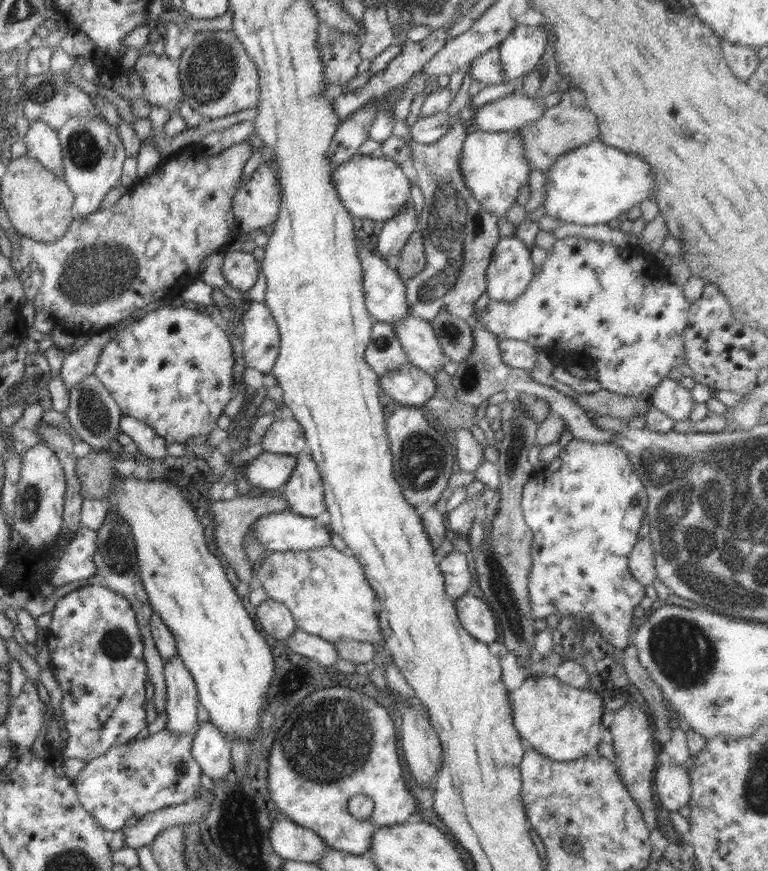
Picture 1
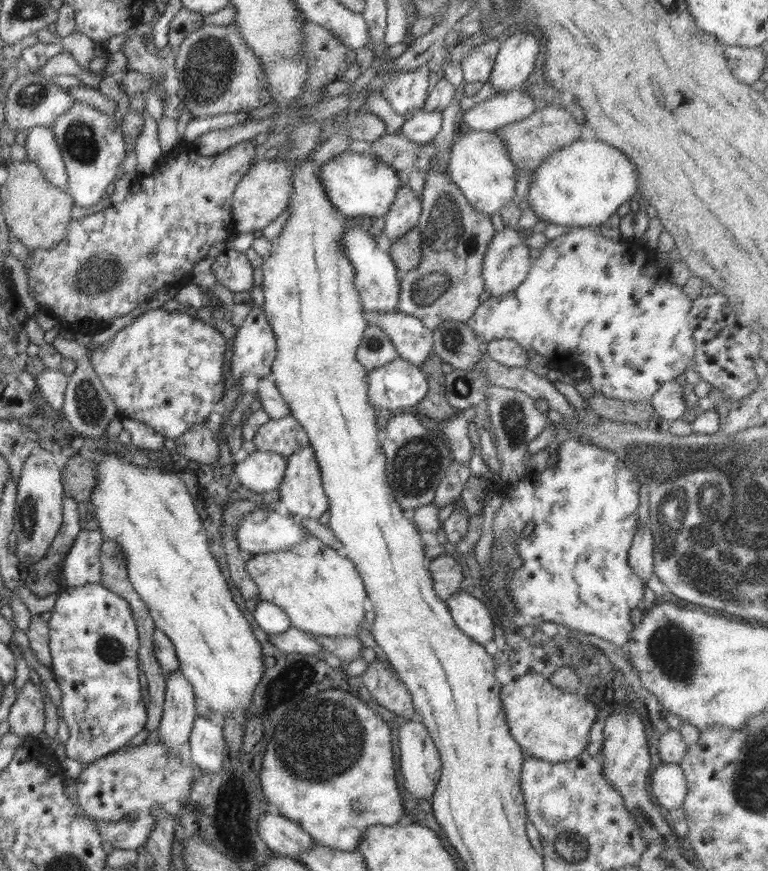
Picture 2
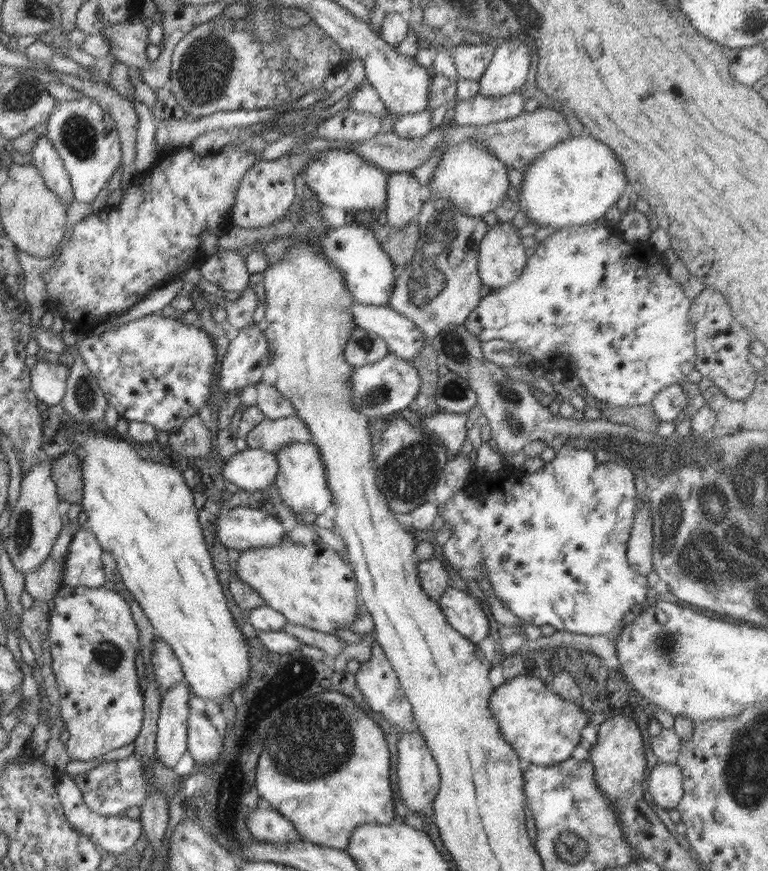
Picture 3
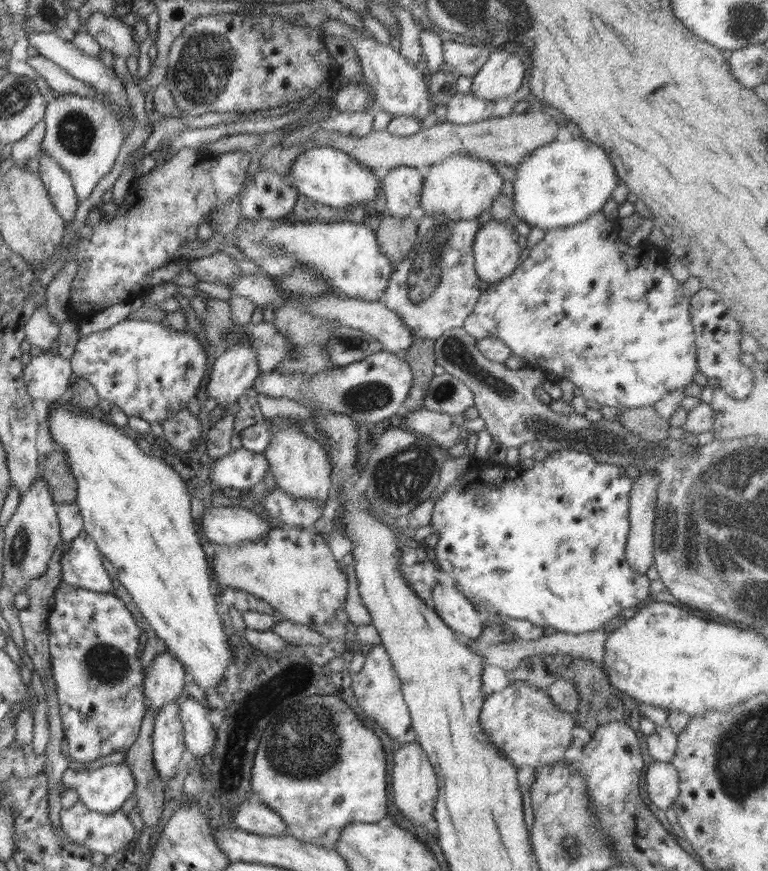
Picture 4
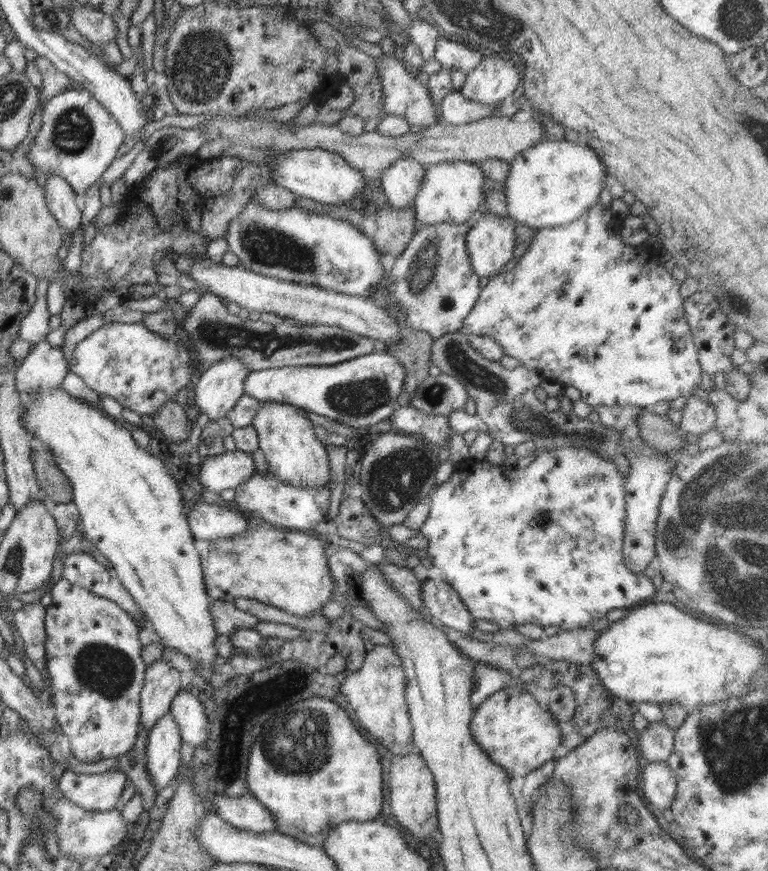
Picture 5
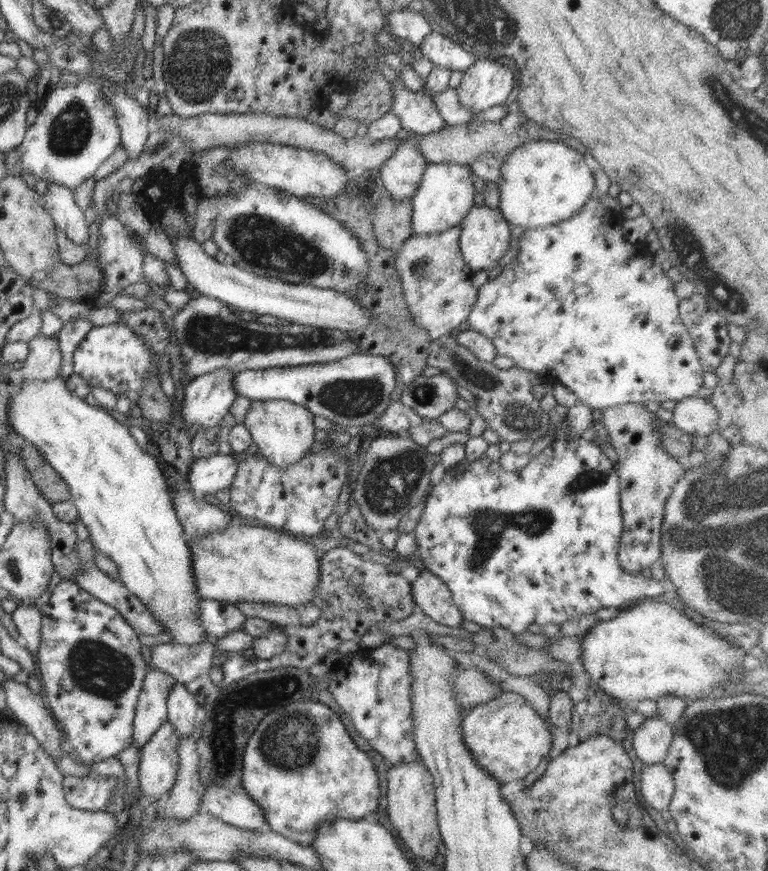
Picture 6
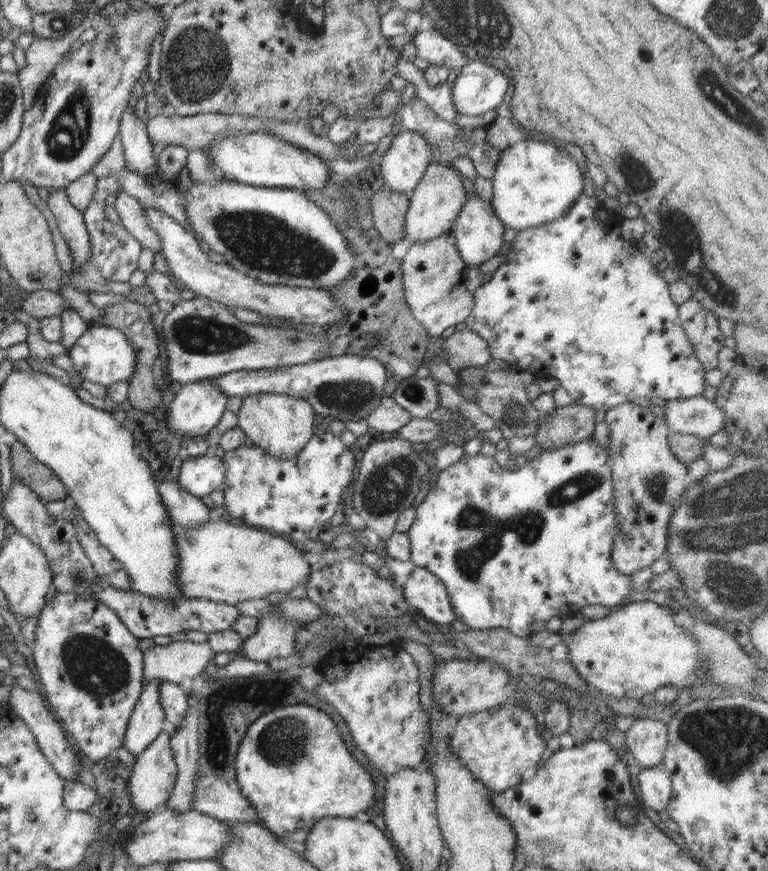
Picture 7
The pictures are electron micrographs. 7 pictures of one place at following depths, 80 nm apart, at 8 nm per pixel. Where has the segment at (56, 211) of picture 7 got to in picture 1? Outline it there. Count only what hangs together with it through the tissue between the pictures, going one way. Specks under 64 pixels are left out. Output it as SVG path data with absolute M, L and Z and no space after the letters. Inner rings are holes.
M37 120L30 123L23 140L26 144L28 157L35 158L44 168L63 177L62 147L57 131L45 122Z

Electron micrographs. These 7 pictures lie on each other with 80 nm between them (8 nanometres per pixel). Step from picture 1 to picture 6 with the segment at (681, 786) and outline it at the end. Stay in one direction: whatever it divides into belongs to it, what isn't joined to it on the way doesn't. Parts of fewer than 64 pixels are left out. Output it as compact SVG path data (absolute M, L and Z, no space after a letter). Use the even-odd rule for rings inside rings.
M664 763L645 765L640 774L640 794L645 805L662 811L669 808L675 782Z

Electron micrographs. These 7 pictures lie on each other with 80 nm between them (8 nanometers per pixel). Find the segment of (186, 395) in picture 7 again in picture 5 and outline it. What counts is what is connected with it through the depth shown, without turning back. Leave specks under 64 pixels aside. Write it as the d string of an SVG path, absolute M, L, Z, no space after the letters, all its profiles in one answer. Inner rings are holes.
M237 356L212 364L196 384L194 404L210 421L218 421L234 409L244 395L244 380L252 371Z

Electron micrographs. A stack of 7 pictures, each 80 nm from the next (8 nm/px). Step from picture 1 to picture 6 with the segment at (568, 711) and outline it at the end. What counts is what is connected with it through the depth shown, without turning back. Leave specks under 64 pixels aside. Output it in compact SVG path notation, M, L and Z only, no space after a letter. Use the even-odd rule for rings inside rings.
M501 692L498 698L472 708L461 720L464 744L488 774L504 786L522 780L532 772L552 748L552 733L545 718L540 717L514 692Z

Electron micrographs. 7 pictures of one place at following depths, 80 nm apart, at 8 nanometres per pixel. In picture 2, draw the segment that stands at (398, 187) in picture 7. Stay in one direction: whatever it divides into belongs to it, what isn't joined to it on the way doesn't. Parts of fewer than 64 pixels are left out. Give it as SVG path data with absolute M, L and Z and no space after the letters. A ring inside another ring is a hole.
M406 184L396 193L395 201L385 214L383 229L390 245L400 240L408 229L417 226L421 215L421 199L418 198Z

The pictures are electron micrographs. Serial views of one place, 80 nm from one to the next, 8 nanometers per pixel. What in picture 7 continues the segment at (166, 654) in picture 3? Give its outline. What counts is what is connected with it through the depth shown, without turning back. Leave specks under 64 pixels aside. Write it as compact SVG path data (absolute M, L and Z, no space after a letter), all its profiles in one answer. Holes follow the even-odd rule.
M155 678L143 685L139 701L130 715L123 747L136 757L144 752L162 731L162 722L165 719L159 695L159 684L162 681L164 680Z

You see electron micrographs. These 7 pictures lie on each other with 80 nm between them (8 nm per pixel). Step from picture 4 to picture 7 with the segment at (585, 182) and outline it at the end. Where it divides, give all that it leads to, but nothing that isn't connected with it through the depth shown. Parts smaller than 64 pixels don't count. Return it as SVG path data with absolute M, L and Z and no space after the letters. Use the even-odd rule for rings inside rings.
M522 138L501 151L492 179L494 197L491 208L506 229L524 230L553 221L562 216L580 194L584 193L584 177L578 163L566 149L558 149L548 138Z

